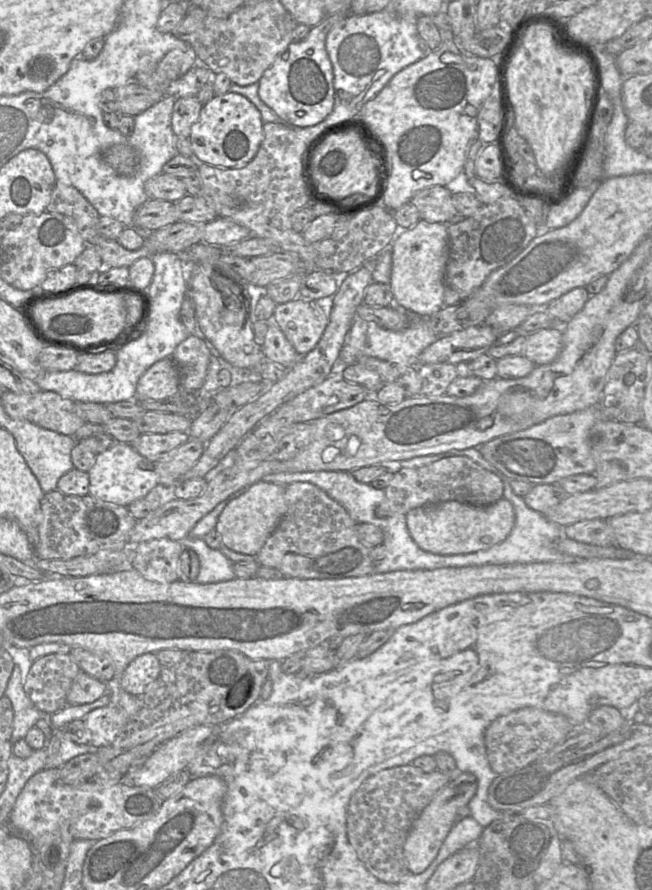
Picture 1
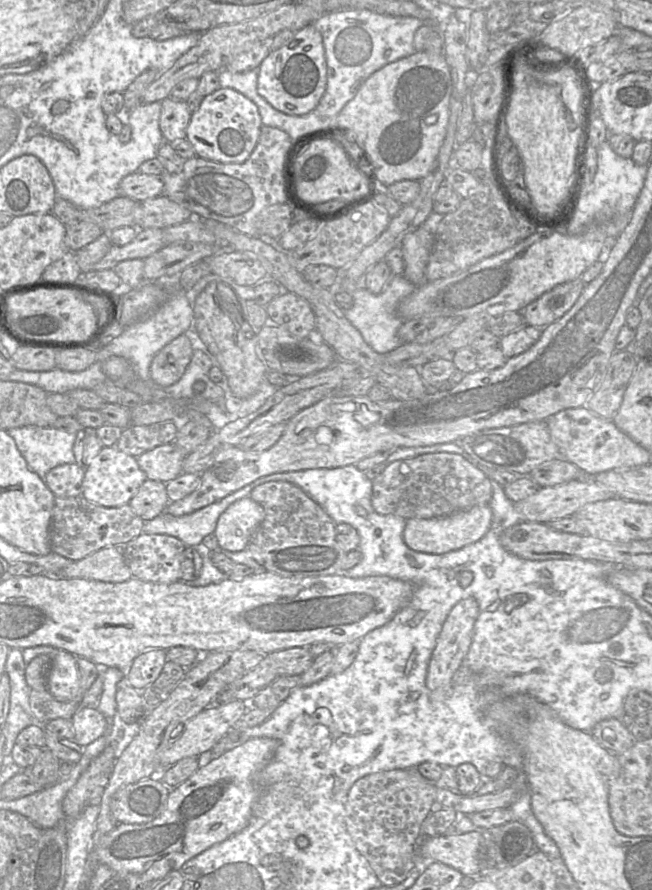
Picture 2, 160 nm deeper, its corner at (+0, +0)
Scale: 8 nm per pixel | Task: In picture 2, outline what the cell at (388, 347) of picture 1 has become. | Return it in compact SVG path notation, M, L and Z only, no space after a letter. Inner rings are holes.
M393 275L388 285L379 294L373 294L363 286L352 293L353 306L343 310L344 315L374 351L386 354L403 344L397 335L398 329L404 322L398 315L398 306L416 287L403 275Z

